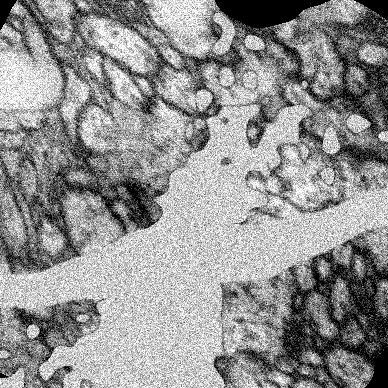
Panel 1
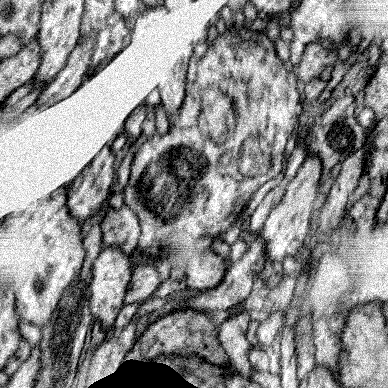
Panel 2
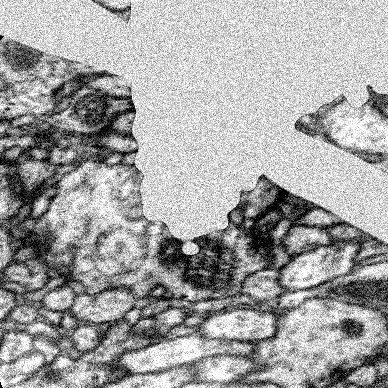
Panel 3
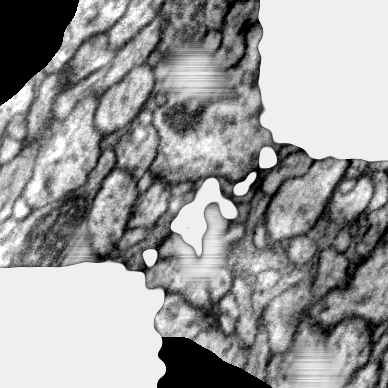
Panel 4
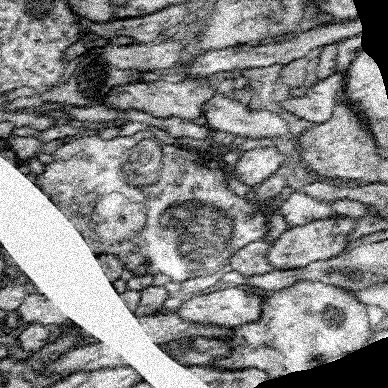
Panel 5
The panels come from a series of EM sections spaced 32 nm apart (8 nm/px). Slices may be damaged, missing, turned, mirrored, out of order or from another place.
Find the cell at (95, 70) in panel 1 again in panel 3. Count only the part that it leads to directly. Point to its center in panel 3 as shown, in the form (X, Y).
(340, 232)

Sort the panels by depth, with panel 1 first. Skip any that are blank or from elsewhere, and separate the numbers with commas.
1, 4, 2, 3, 5

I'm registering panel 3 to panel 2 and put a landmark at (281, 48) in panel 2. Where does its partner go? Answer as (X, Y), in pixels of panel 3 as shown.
(37, 209)

